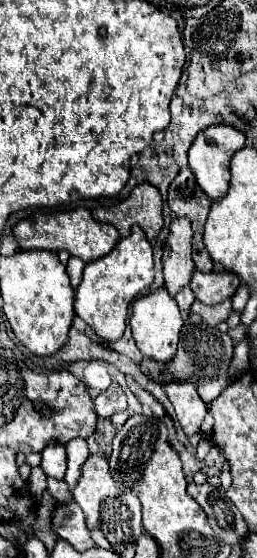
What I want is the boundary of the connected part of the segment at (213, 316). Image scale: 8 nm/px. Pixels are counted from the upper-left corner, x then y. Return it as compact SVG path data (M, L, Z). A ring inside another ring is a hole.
M225 300L225 302L217 304L217 306L205 306L205 304L201 304L201 302L195 302L195 304L191 306L191 312L201 314L201 318L203 318L205 322L211 322L213 326L217 326L217 324L221 324L221 322L227 322L227 318L229 318L229 314L231 314L231 300Z

